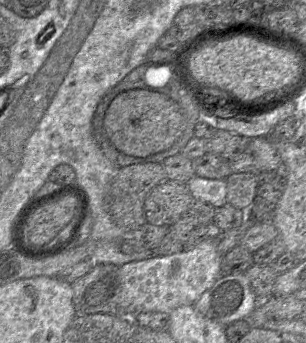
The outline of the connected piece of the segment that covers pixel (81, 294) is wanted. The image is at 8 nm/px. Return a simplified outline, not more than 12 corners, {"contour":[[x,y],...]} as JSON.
{"contour":[[93,265],[72,284],[76,315],[121,315],[118,267]]}

